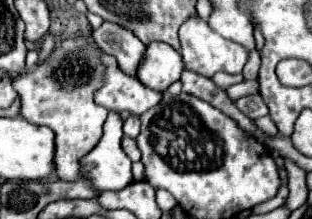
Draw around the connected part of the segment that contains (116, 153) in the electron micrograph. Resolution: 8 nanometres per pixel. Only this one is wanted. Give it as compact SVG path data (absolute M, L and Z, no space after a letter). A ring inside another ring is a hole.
M114 110L108 112L100 142L80 160L82 164L80 174L88 182L92 182L92 188L96 194L102 194L108 190L122 190L134 180L132 162L122 152L123 124L118 112ZM84 166L92 166L92 168L84 170Z

